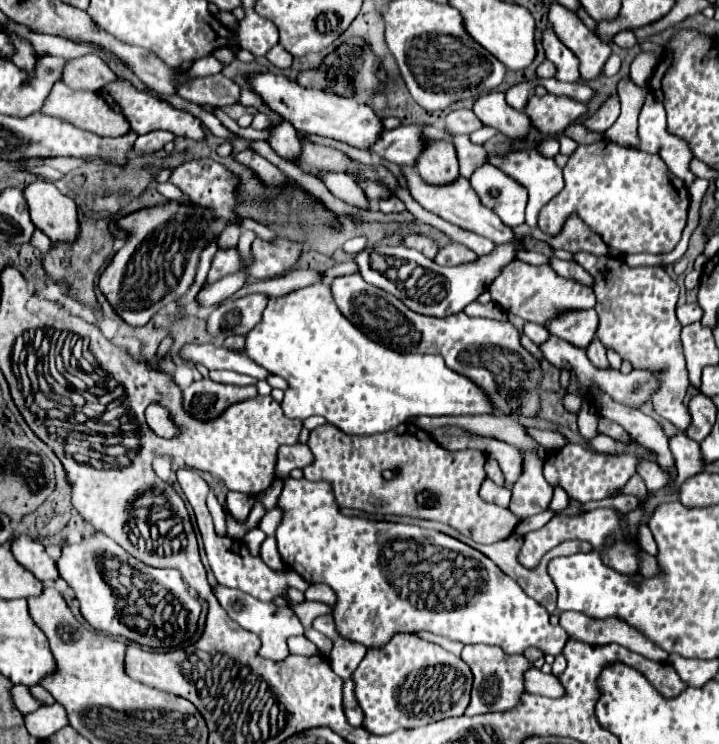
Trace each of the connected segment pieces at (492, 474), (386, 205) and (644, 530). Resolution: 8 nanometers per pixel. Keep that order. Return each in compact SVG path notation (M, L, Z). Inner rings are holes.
M488 458L488 462L486 462L486 474L488 474L488 478L494 480L497 485L505 484L505 478L500 466L498 466L498 462L492 460L492 458Z
M390 196L388 200L380 200L380 202L378 202L378 208L380 208L384 214L402 212L402 206L404 206L404 204L402 204L398 198L394 198L394 196Z
M642 524L639 527L638 540L640 546L643 548L645 552L656 557L656 554L658 554L657 544L653 539L653 535L647 524Z

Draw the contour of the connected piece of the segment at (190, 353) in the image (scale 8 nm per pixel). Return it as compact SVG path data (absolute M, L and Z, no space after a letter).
M184 344L178 356L182 360L202 364L208 370L234 370L238 374L248 374L256 380L266 380L270 376L268 370L252 362L246 354L236 354L234 350L226 350L224 346L216 344Z

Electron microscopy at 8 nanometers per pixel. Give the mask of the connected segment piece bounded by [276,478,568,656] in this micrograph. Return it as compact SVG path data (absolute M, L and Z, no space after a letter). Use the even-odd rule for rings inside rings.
M286 478L278 506L284 510L284 522L276 530L276 542L282 560L306 582L322 582L336 592L332 614L340 636L348 640L360 642L364 646L382 646L396 632L426 630L450 640L458 640L462 644L496 644L506 654L522 654L528 648L538 648L544 656L558 656L568 640L568 634L560 626L552 626L548 622L548 610L544 610L544 606L540 606L536 600L528 598L516 580L506 576L488 556L452 536L434 530L422 530L412 524L344 516L340 514L338 504L332 500L330 484L310 482L306 478ZM440 546L444 546L444 550L460 550L460 554L446 552L444 562L444 558L440 558Z

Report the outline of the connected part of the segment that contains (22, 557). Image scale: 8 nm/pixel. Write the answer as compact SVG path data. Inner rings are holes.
M20 536L18 540L12 540L10 550L12 550L14 558L28 572L32 572L38 580L48 582L48 580L58 580L60 578L56 562L46 554L46 548L40 542L36 542L28 536Z

